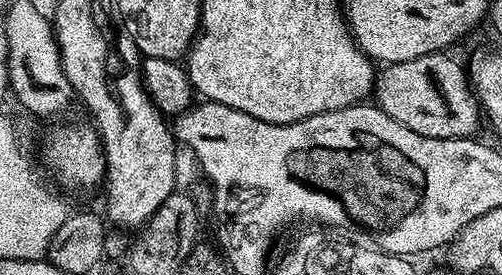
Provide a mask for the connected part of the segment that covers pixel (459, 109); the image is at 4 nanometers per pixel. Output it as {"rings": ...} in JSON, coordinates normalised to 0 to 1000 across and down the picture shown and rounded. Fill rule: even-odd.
{"rings":[[[859,196],[853,204],[839,204],[837,211],[821,211],[813,225],[797,225],[795,233],[773,233],[767,236],[751,265],[749,302],[745,309],[743,345],[753,349],[749,360],[751,389],[759,393],[763,407],[771,407],[781,429],[789,429],[789,444],[797,444],[813,473],[829,473],[829,487],[845,487],[853,502],[884,502],[886,509],[926,509],[930,502],[942,498],[944,480],[952,465],[952,422],[956,436],[956,382],[952,375],[950,349],[944,345],[942,316],[932,287],[930,265],[904,218],[894,218],[894,200],[888,196]]]}

